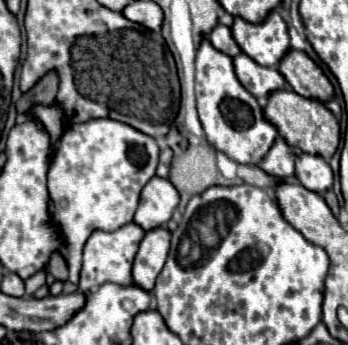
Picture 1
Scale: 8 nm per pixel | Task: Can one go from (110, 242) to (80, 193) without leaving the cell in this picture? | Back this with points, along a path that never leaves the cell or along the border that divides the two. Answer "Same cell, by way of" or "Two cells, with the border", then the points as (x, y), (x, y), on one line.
Two cells, with the border (78, 286), (82, 271), (83, 248), (88, 237), (94, 231), (112, 232), (122, 227), (122, 225), (133, 222)

